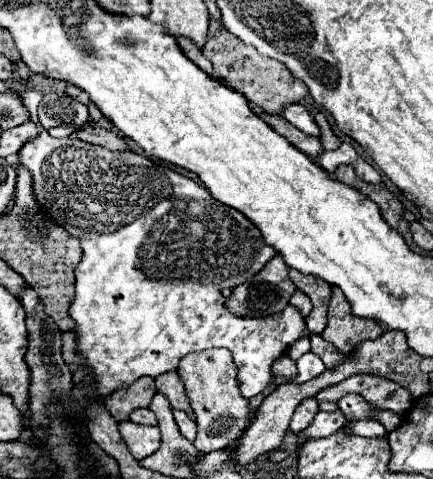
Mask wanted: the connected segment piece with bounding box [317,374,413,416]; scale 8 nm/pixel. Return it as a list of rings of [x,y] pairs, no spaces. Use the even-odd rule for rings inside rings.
[[[367,374],[349,376],[347,380],[321,390],[317,394],[317,400],[335,400],[337,402],[347,394],[359,394],[371,406],[375,406],[379,410],[391,410],[399,416],[407,414],[413,406],[413,396],[405,388],[399,388],[399,384],[395,384],[391,380],[383,380],[377,376],[367,376]]]

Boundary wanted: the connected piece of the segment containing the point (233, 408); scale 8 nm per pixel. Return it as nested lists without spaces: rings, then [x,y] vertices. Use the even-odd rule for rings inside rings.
[[[223,348],[193,352],[179,362],[177,372],[185,384],[197,422],[197,438],[193,442],[195,448],[203,454],[209,454],[213,450],[225,448],[235,438],[239,438],[241,432],[251,422],[251,412],[247,408],[247,398],[241,396],[239,386],[235,384],[237,368],[233,364],[231,352]]]

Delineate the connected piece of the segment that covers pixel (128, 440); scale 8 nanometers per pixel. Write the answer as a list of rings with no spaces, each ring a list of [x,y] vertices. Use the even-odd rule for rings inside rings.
[[[127,420],[127,422],[119,424],[119,430],[121,430],[121,436],[123,436],[125,444],[129,446],[131,454],[137,460],[151,456],[161,444],[161,434],[159,434],[157,426],[147,428],[147,426],[139,426],[139,424]]]

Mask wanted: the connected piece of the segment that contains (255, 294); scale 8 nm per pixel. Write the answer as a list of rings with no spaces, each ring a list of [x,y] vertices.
[[[277,254],[261,272],[257,272],[253,278],[245,280],[243,284],[235,286],[231,296],[225,300],[225,306],[231,314],[239,318],[263,318],[281,312],[287,304],[291,294],[295,292],[295,284],[289,280],[289,266],[283,262],[283,258]]]

